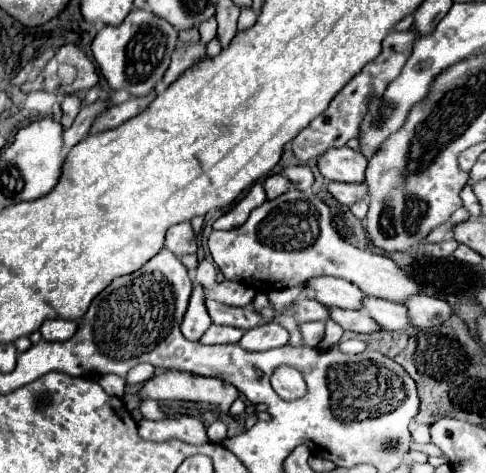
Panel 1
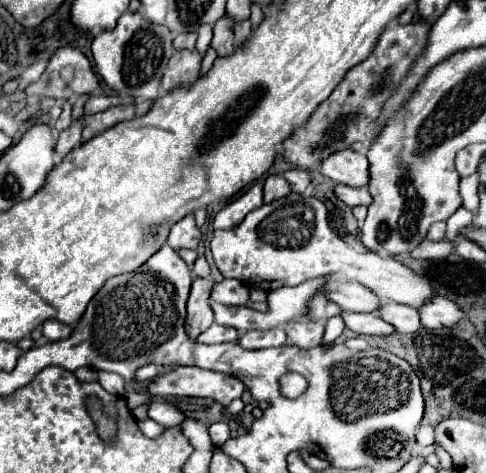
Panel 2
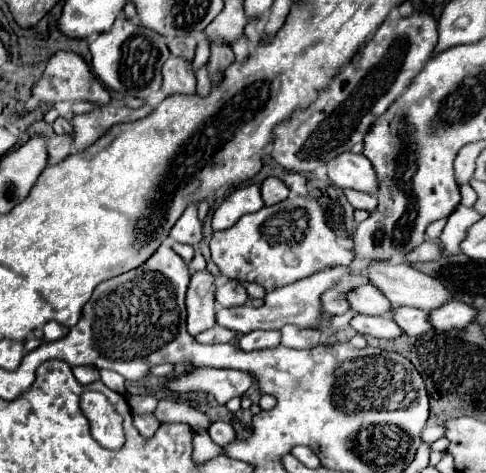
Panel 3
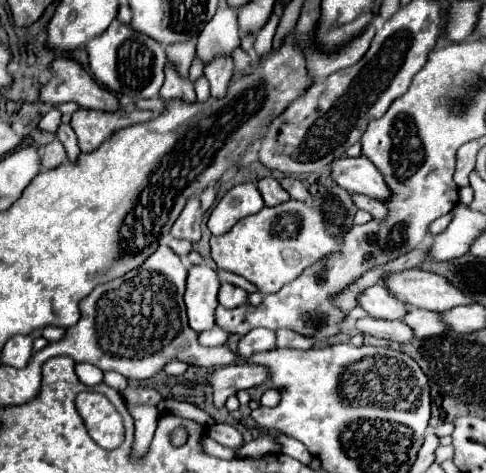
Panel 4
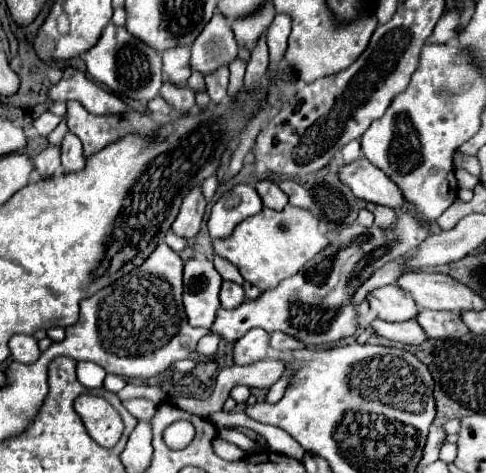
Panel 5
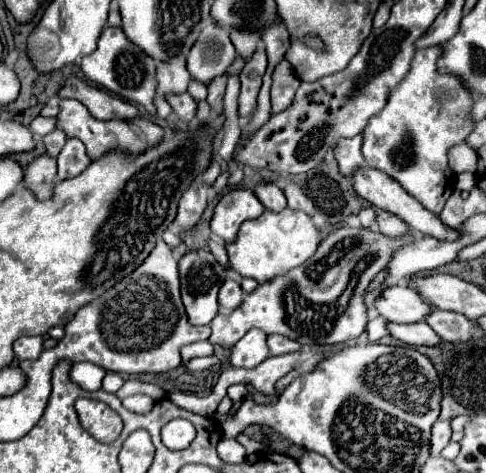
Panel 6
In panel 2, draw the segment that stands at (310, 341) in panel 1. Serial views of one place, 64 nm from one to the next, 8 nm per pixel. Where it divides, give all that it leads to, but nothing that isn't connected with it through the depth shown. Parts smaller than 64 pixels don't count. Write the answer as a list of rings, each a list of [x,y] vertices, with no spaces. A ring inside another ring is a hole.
[[[302,320],[302,322],[290,322],[284,326],[288,334],[288,342],[300,348],[314,348],[322,344],[324,336],[324,324],[312,322],[312,320]]]

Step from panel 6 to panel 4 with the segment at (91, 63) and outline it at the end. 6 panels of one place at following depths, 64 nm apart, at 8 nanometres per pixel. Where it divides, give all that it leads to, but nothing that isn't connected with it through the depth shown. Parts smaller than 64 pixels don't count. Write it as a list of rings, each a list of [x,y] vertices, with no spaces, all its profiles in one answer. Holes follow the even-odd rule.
[[[114,20],[104,34],[92,38],[86,44],[86,50],[90,56],[90,72],[94,74],[96,82],[108,90],[126,94],[130,98],[154,98],[162,88],[166,50],[164,44],[150,38],[148,34],[136,32],[128,24]]]

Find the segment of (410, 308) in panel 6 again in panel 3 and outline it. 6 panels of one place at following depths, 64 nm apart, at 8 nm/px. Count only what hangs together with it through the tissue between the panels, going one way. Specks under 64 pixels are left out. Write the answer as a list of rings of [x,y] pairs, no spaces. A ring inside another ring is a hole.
[[[362,284],[354,290],[350,290],[344,296],[344,300],[350,304],[350,310],[368,314],[368,316],[382,316],[382,314],[390,314],[390,310],[392,310],[388,300],[372,284]]]

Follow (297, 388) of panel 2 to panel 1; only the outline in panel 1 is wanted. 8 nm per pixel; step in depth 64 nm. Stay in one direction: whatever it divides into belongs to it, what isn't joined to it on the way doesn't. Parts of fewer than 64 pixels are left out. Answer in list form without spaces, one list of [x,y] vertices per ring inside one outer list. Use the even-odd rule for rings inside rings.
[[[280,366],[274,370],[274,390],[278,392],[280,398],[294,400],[304,396],[306,384],[300,372],[296,372],[292,366]]]

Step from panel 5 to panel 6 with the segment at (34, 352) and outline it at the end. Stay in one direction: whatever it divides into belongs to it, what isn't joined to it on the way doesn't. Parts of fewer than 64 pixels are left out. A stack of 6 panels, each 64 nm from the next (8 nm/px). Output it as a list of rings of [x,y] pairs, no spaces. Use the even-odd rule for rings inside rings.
[[[20,336],[14,342],[14,354],[18,360],[36,360],[42,350],[42,336]]]

